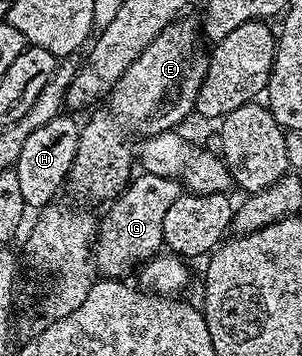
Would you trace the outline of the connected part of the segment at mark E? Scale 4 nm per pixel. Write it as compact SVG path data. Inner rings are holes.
M182 19L170 23L162 33L153 37L153 41L139 54L137 61L133 61L133 65L129 65L129 69L125 69L125 73L121 73L119 80L111 87L105 99L107 108L104 111L93 112L91 120L80 126L77 153L73 157L73 166L69 176L69 187L72 187L77 194L88 195L95 203L101 202L102 199L114 200L131 182L133 178L131 163L133 167L137 159L133 147L127 144L127 135L146 137L176 130L180 126L178 123L187 114L195 111L197 93L201 89L207 72L209 55L205 47L203 51L202 45L199 44L201 31L196 20L194 23L191 19Z

